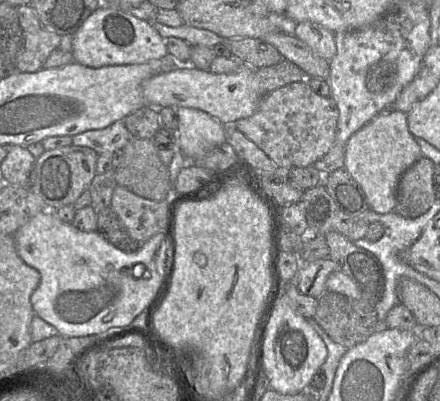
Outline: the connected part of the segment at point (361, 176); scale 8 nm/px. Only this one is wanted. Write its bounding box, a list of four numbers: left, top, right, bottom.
[344,109,422,214]

